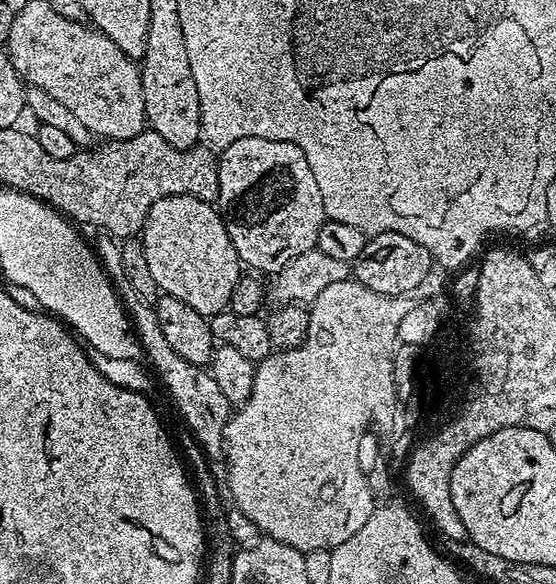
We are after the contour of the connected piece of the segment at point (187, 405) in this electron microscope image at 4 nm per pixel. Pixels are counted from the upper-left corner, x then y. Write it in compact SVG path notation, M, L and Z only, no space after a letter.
M100 236L96 246L94 242L94 250L98 255L100 265L104 267L109 279L114 280L115 289L122 295L122 301L130 315L130 321L139 337L143 357L145 359L148 357L147 365L154 371L159 385L161 382L168 389L168 394L172 397L177 412L184 417L189 432L196 437L195 445L203 450L209 459L223 459L226 454L224 433L230 417L230 407L226 396L222 396L218 384L205 367L190 364L190 360L182 360L182 356L178 356L178 352L174 352L174 348L170 348L170 343L166 341L162 328L158 328L155 305L151 301L142 300L140 294L134 292L130 280L124 274L120 242L111 236Z

